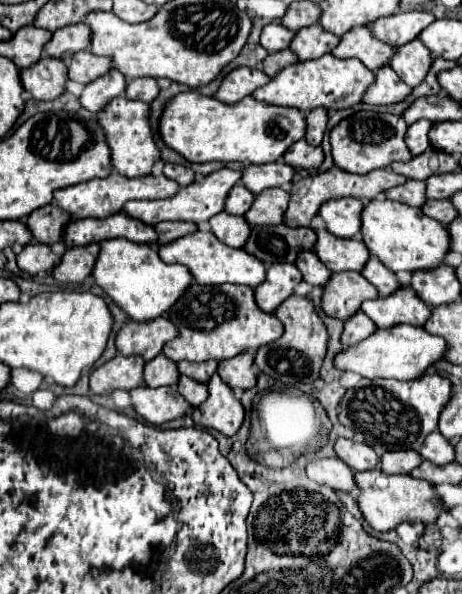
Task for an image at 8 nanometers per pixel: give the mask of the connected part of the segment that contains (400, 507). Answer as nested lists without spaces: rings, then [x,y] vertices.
[[[369,469],[357,471],[355,483],[359,489],[357,495],[359,511],[375,531],[395,529],[395,525],[403,521],[421,521],[427,525],[437,521],[439,513],[443,511],[439,505],[439,497],[433,493],[433,485],[429,485],[423,479],[413,479],[411,475],[385,475],[379,469]]]

